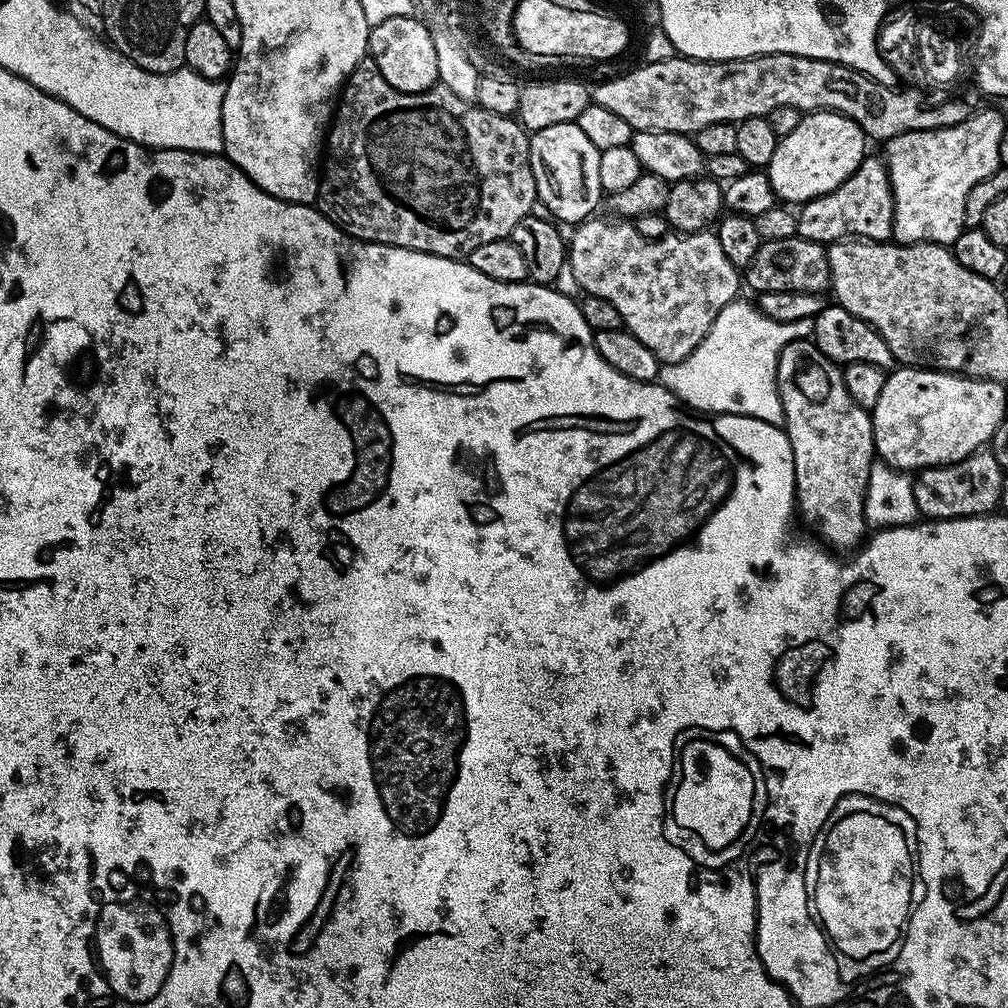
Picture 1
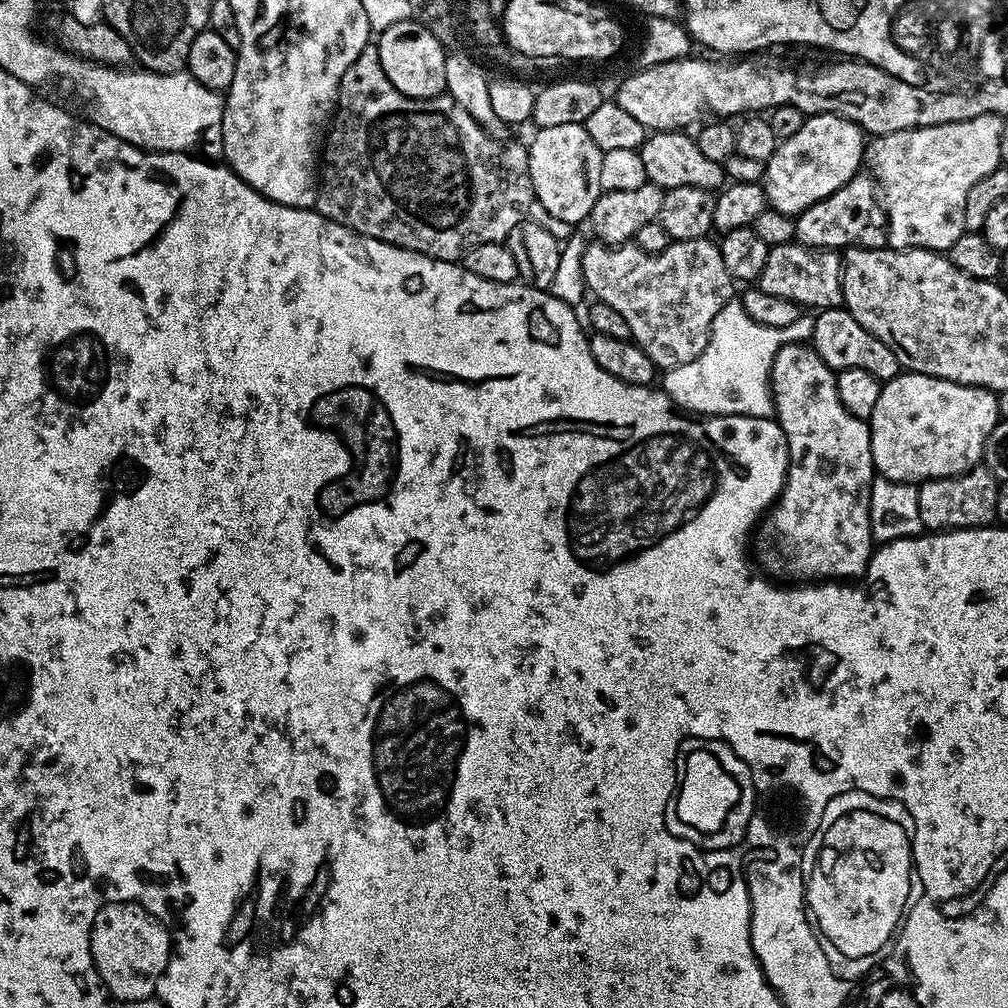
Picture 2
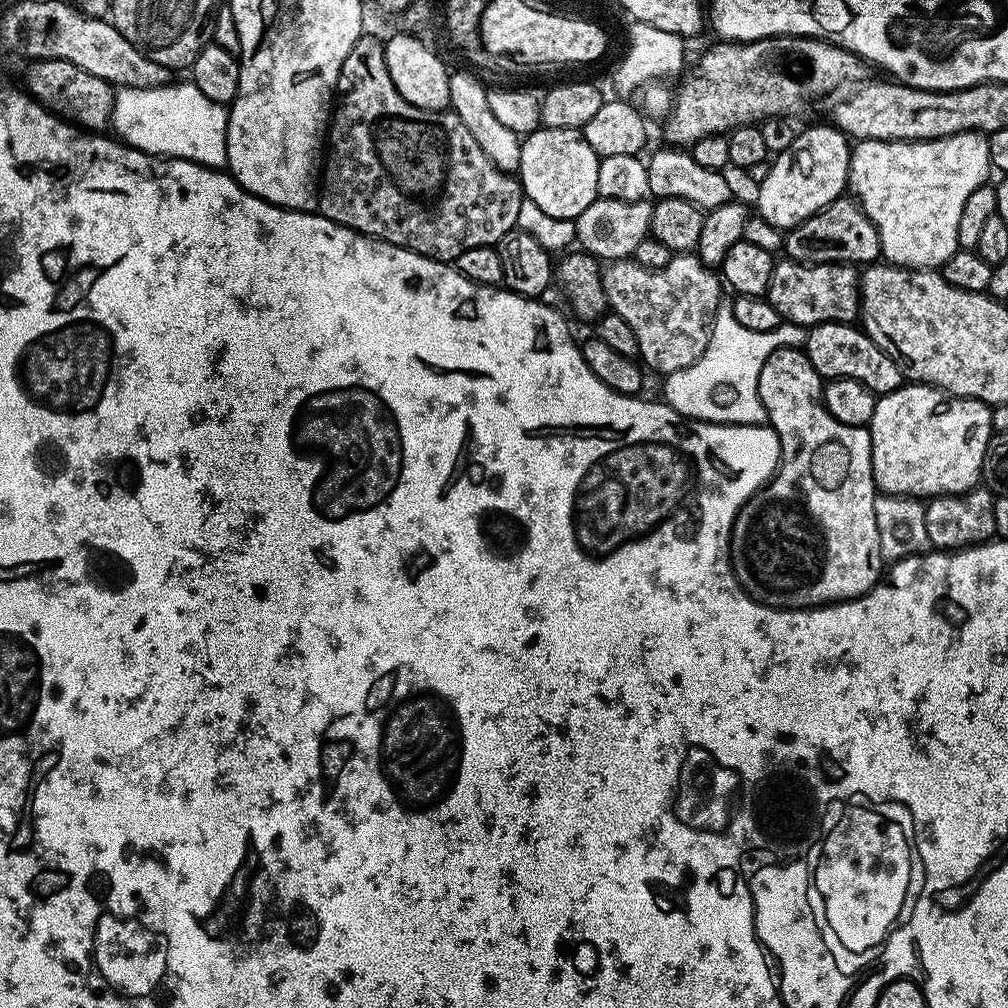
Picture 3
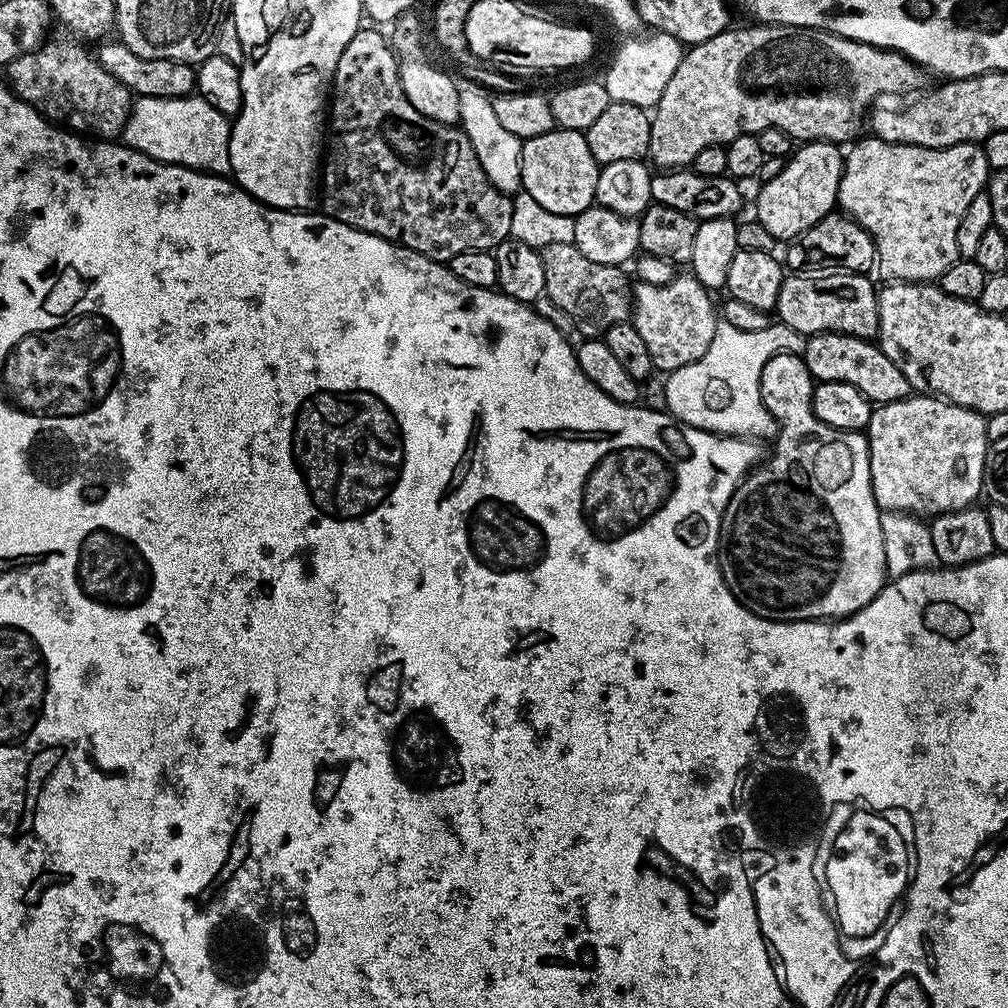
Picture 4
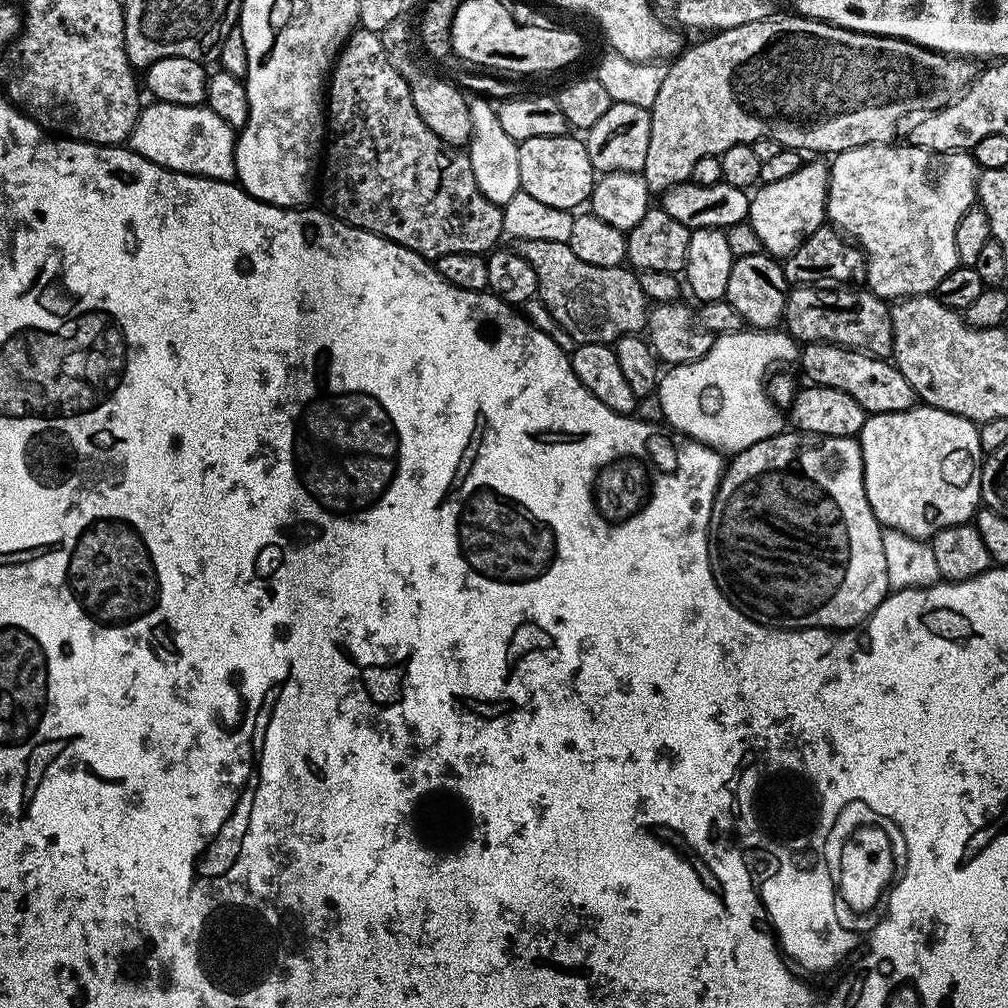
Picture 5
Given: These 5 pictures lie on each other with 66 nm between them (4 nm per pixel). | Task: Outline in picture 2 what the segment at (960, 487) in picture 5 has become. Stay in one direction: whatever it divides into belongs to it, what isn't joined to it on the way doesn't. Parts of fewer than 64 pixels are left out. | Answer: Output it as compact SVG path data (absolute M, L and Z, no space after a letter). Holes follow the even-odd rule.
M901 371L878 394L870 421L873 469L883 479L919 485L925 480L961 476L983 461L986 438L1000 420L997 393Z

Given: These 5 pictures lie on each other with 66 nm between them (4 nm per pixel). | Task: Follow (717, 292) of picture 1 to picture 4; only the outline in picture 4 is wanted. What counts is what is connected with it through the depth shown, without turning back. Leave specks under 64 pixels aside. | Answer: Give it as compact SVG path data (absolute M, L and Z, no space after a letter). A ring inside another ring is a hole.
M677 274L676 277L672 280L671 287L675 288L693 288L696 292L668 292L665 291L663 294L665 296L660 296L657 300L652 300L652 295L654 295L654 289L651 284L641 284L637 283L635 287L632 288L632 311L630 313L630 323L638 330L638 334L642 334L642 339L646 341L646 350L650 350L650 358L652 359L653 369L657 373L661 372L661 374L667 374L673 372L674 370L678 370L679 368L685 368L686 366L690 366L694 362L698 362L698 358L702 358L702 354L706 354L706 350L710 350L710 342L714 342L714 334L716 333L716 326L718 323L718 308L714 303L712 305L712 300L707 291L704 290L696 290L700 288L700 283L698 282L698 278L691 274Z

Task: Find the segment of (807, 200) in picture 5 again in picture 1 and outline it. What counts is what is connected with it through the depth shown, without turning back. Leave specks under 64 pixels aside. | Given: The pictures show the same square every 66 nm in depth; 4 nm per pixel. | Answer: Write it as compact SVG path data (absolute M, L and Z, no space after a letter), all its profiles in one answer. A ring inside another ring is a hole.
M837 112L805 114L793 132L777 139L774 158L770 158L766 169L777 201L799 206L822 194L830 194L860 168L866 155L864 144L864 131L850 118Z

